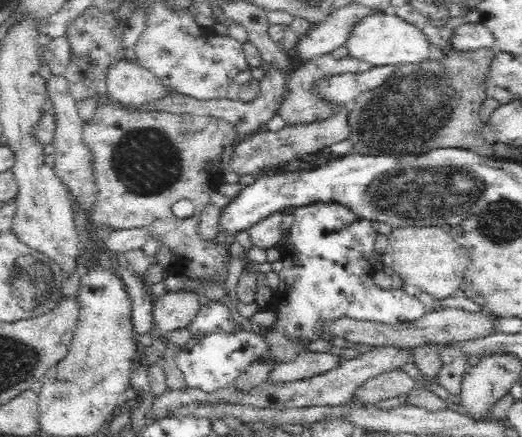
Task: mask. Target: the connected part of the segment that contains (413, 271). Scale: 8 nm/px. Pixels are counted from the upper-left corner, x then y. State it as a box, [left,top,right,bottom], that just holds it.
[386,225,469,299]

